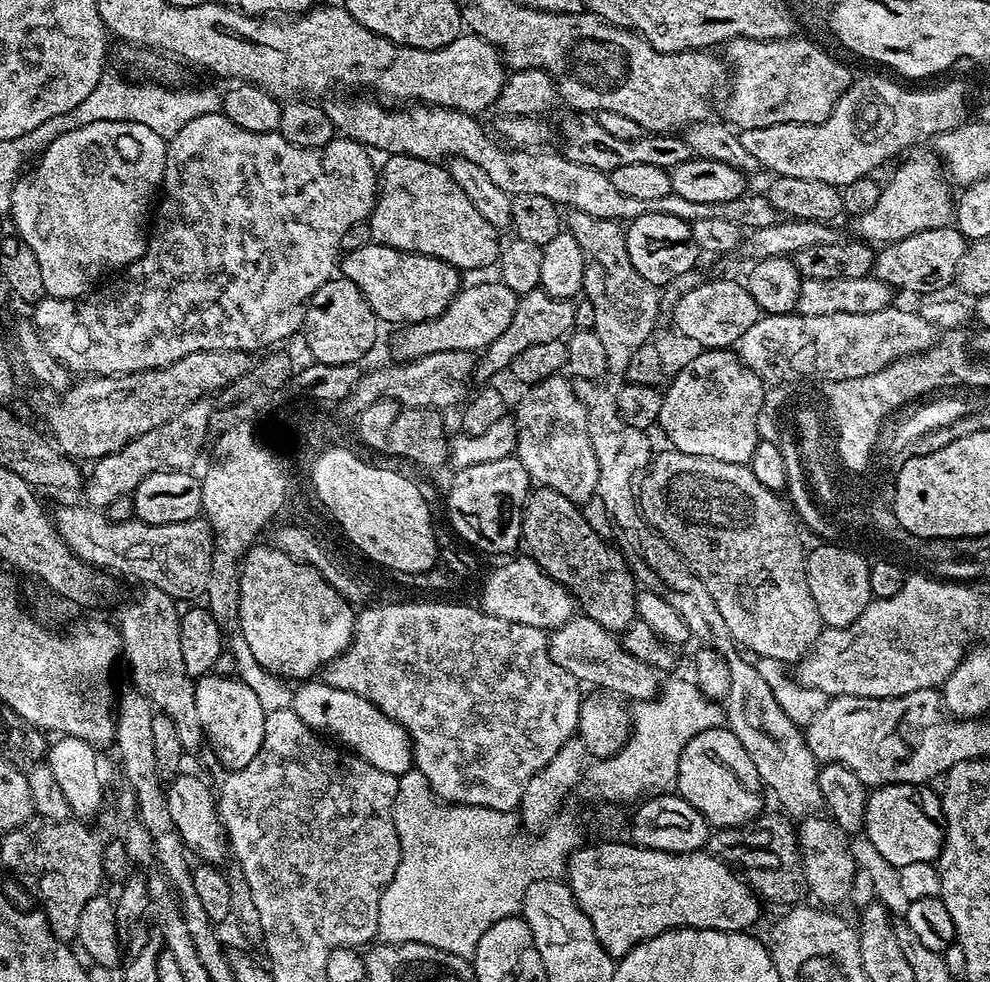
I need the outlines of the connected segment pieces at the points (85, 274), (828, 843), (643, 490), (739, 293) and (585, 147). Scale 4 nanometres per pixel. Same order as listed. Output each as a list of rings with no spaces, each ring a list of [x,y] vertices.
[[[94,122],[90,126],[82,126],[78,130],[70,130],[66,134],[62,134],[35,161],[34,167],[36,169],[33,172],[31,170],[25,171],[17,179],[16,185],[12,187],[10,220],[11,223],[16,225],[16,232],[24,239],[26,246],[30,246],[30,250],[34,250],[34,254],[40,257],[38,266],[42,270],[42,286],[46,290],[52,288],[52,280],[57,280],[57,289],[55,288],[57,293],[66,293],[67,299],[79,300],[93,291],[94,286],[99,285],[109,274],[119,273],[127,268],[128,265],[133,264],[148,249],[146,221],[149,219],[150,209],[154,204],[154,197],[157,195],[164,178],[167,153],[168,146],[165,137],[154,134],[154,130],[148,129],[147,126],[138,126],[134,122]]]
[[[813,814],[799,821],[800,856],[804,860],[804,873],[808,891],[828,910],[838,910],[839,916],[849,922],[855,921],[857,909],[852,909],[852,879],[858,867],[856,856],[848,845],[849,833],[844,832],[827,815]]]
[[[675,450],[667,451],[661,456],[659,453],[638,480],[638,507],[644,521],[648,523],[648,527],[663,536],[665,540],[669,540],[678,549],[681,556],[687,560],[688,567],[695,572],[698,578],[702,578],[702,586],[706,586],[706,590],[710,590],[710,598],[714,598],[714,603],[718,605],[718,614],[722,614],[726,626],[730,626],[730,634],[737,645],[744,647],[745,644],[750,651],[756,652],[757,657],[765,656],[781,662],[787,662],[787,660],[796,662],[801,656],[807,656],[812,651],[812,647],[816,645],[816,641],[820,639],[820,634],[826,625],[824,619],[818,614],[818,605],[815,604],[814,598],[810,594],[810,586],[806,578],[806,547],[804,548],[804,540],[800,537],[799,530],[796,529],[798,520],[793,509],[783,500],[784,505],[779,500],[781,497],[777,493],[762,486],[762,482],[758,482],[758,478],[754,478],[751,467],[722,462],[709,456],[682,454]]]
[[[705,279],[694,290],[682,294],[682,298],[671,305],[672,320],[676,328],[688,340],[700,344],[701,349],[726,348],[739,345],[742,334],[754,326],[762,315],[758,302],[750,298],[747,287],[736,280]]]
[[[575,110],[565,111],[565,116],[560,120],[560,136],[564,139],[562,155],[567,160],[578,162],[582,166],[590,166],[599,172],[613,172],[618,166],[648,163],[650,166],[672,169],[682,162],[693,159],[694,153],[687,139],[680,134],[665,134],[653,132],[645,134],[639,140],[627,140],[626,138],[614,138],[596,120],[595,115]]]

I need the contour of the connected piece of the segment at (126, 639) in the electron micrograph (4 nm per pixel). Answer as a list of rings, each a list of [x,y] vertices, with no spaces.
[[[154,587],[132,601],[122,612],[118,627],[126,660],[134,668],[137,691],[159,712],[174,722],[185,751],[192,752],[205,743],[205,732],[196,709],[195,679],[188,675],[183,663],[179,637],[180,608],[172,596]]]

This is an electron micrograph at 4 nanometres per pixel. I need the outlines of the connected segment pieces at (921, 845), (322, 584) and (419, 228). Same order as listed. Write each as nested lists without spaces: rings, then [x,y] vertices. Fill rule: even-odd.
[[[881,784],[868,793],[863,835],[886,863],[893,864],[893,869],[912,862],[939,861],[945,827],[940,796],[928,784]]]
[[[260,542],[249,548],[240,565],[238,630],[245,636],[251,653],[270,674],[288,682],[303,682],[315,677],[321,669],[344,655],[352,640],[356,612],[353,605],[340,596],[338,590],[334,590],[315,568],[309,564],[300,564],[282,550],[265,544]]]
[[[403,154],[385,160],[378,172],[376,204],[366,221],[375,243],[433,256],[457,270],[493,267],[499,261],[502,240],[496,237],[497,228],[474,210],[474,202],[462,194],[462,186],[454,182],[443,163]]]

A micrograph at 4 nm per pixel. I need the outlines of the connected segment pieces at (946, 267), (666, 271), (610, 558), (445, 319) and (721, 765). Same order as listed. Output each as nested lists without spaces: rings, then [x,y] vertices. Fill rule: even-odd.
[[[955,226],[922,230],[918,234],[910,234],[910,238],[883,245],[876,254],[874,275],[877,280],[892,285],[896,290],[905,288],[908,292],[940,294],[947,284],[951,285],[955,281],[962,254],[968,246],[969,241]]]
[[[650,212],[634,218],[627,225],[624,237],[634,270],[646,282],[657,286],[666,286],[674,278],[693,271],[697,267],[696,259],[702,256],[698,242],[692,237],[691,223],[666,213]]]
[[[537,487],[529,495],[528,502],[524,506],[524,530],[522,533],[523,547],[528,547],[527,555],[536,561],[537,566],[542,569],[554,582],[568,589],[576,601],[579,611],[583,615],[594,618],[598,626],[613,634],[623,633],[631,620],[637,619],[636,615],[636,593],[638,585],[628,569],[628,560],[615,548],[608,544],[605,537],[599,536],[586,522],[583,511],[577,505],[568,501],[562,494],[556,493],[548,487]]]
[[[499,280],[493,282],[478,282],[470,286],[465,285],[452,300],[450,306],[446,308],[436,319],[426,322],[403,325],[392,340],[392,352],[397,361],[407,362],[424,357],[426,354],[446,353],[450,350],[459,352],[480,352],[486,349],[498,336],[503,334],[512,321],[514,310],[517,309],[519,297],[516,292],[510,290],[508,286]]]
[[[727,726],[707,728],[686,742],[674,788],[680,797],[694,806],[694,810],[701,812],[709,825],[716,828],[739,828],[741,824],[755,820],[765,807],[758,770],[754,770],[750,754],[746,754],[742,742],[734,738]]]

